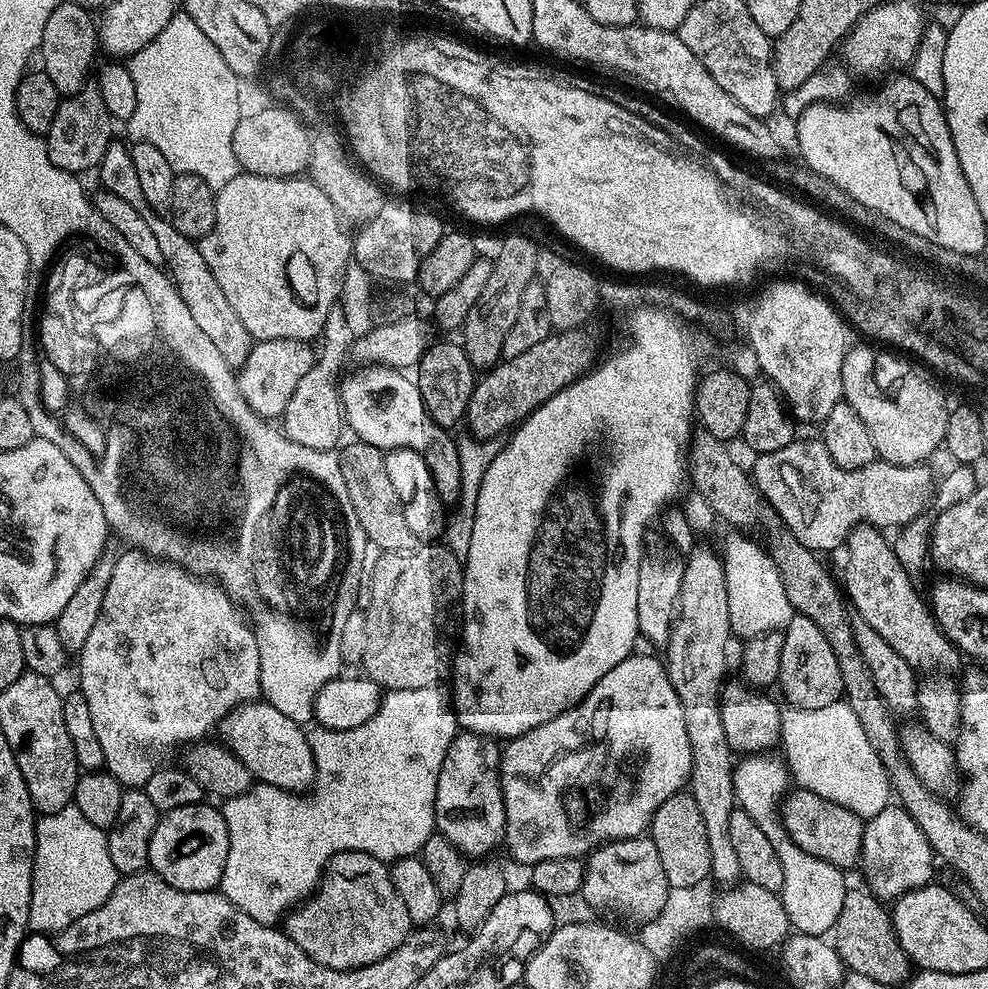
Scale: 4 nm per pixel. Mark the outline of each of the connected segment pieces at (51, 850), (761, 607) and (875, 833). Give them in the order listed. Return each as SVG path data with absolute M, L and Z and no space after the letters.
M75 803L67 804L57 812L43 813L36 821L36 857L32 867L32 893L30 894L30 910L28 926L36 934L55 934L66 926L78 922L82 914L90 914L90 910L98 910L102 902L110 898L116 884L122 879L114 870L114 862L110 862L108 834L105 829L94 826L78 810Z
M736 530L729 533L724 540L722 561L733 637L749 640L758 634L783 630L792 621L794 613L790 598L786 598L786 586L782 586L778 568L768 557L765 545L759 539L751 540L748 537L751 535Z
M883 808L878 810L878 814L874 814L874 818L866 821L858 868L859 871L864 871L863 883L867 891L877 900L894 902L910 890L918 890L933 883L932 860L934 861L934 853L926 834L922 834L918 822L914 822L914 818L910 818L910 814L904 808Z

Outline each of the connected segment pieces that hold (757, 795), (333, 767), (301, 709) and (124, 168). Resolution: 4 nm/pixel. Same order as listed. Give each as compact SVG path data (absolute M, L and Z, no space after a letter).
M748 754L741 760L744 761L741 764L739 761L732 770L736 803L746 814L750 814L750 818L754 818L754 822L758 822L762 834L766 834L767 840L774 846L774 854L778 854L778 862L782 862L782 886L778 895L788 915L789 925L796 932L805 932L811 936L824 936L831 933L836 927L838 913L842 910L842 898L846 898L849 890L849 885L844 884L845 873L822 858L814 858L814 854L806 854L806 850L802 850L802 846L798 846L798 842L790 838L780 817L780 805L790 791L790 773L783 759L776 754Z
M439 687L415 688L414 690L388 690L383 693L380 709L370 722L362 722L362 726L354 726L354 730L334 730L323 726L317 727L308 737L314 762L316 763L316 782L307 794L299 792L287 792L278 786L257 783L248 791L224 800L222 811L226 830L228 831L228 853L226 854L226 866L222 870L219 891L238 910L250 914L254 922L275 925L283 921L285 915L293 908L305 903L308 897L320 887L320 878L324 875L324 868L330 862L332 856L340 852L371 852L374 858L385 862L395 862L406 856L416 856L426 842L436 832L436 815L434 814L434 798L438 790L438 770L442 770L442 762L446 758L446 750L450 750L450 742L456 736L458 725L456 714L450 703L449 697L440 693Z
M259 613L256 641L258 642L258 658L260 659L260 696L268 701L274 710L286 714L286 718L294 718L302 726L313 723L316 715L316 699L318 690L326 686L335 677L341 675L339 642L330 639L324 649L316 641L316 636L307 628L307 623L299 619L290 621L283 616L272 613Z
M113 142L106 154L102 154L98 175L104 183L101 184L103 191L118 194L118 198L130 202L130 206L134 206L138 214L142 214L142 218L150 222L150 230L154 230L154 238L158 238L158 247L162 250L163 267L176 287L176 295L180 296L182 302L186 302L186 307L190 309L190 318L194 318L198 327L209 336L210 342L214 342L215 348L221 352L222 358L226 358L230 367L234 370L243 368L254 343L250 330L246 330L242 318L234 314L234 306L226 302L226 294L222 294L222 286L218 286L218 278L214 278L210 266L206 266L206 258L202 258L199 243L182 234L173 226L171 219L155 212L146 202L134 166L131 147L127 143L124 145Z

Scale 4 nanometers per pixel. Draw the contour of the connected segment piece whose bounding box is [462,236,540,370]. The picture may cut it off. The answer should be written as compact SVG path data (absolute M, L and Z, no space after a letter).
M508 236L500 244L492 260L490 278L482 290L482 298L474 302L474 310L466 314L462 329L462 343L473 368L487 370L496 367L502 359L506 334L510 326L518 322L518 306L522 306L522 293L531 280L537 279L536 267L540 264L540 252L532 240L524 236Z

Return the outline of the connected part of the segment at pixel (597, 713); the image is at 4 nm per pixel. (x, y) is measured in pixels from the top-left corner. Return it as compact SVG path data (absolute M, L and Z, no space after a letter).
M633 654L627 656L610 674L606 674L584 695L580 703L570 710L558 714L558 718L550 718L550 722L542 722L542 726L534 726L521 736L511 737L503 745L500 754L500 789L506 810L506 826L504 827L504 844L508 852L520 864L531 866L538 862L546 862L546 858L587 857L588 853L609 840L625 840L645 835L649 831L652 816L675 792L685 791L692 779L692 747L690 734L686 734L686 718L682 714L682 702L678 702L678 694L674 694L674 686L668 677L668 669L663 663L655 660L652 654Z

